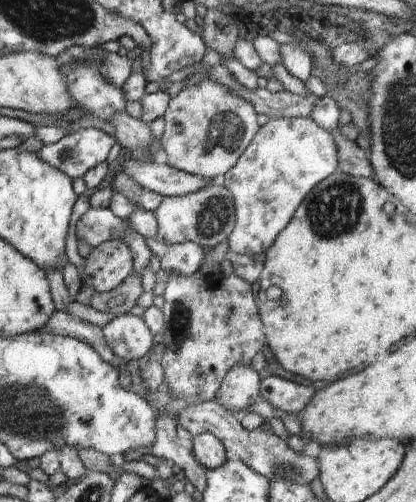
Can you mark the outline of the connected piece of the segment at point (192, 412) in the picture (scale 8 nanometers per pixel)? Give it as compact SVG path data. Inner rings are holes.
M217 402L186 405L176 415L176 419L177 423L190 432L192 436L201 435L202 433L216 435L222 441L225 452L232 453L236 459L240 459L242 463L246 463L250 469L264 475L269 481L272 481L278 475L278 477L284 477L286 481L291 483L309 485L319 475L317 459L312 459L305 453L293 451L284 440L272 432L262 431L259 428L253 431L244 429L240 423L240 417L226 411Z

